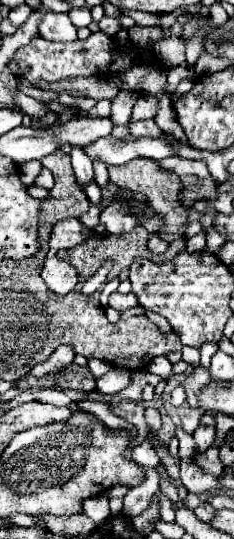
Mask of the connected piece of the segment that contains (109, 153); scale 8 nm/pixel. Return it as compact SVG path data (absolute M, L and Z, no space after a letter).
M164 133L162 137L124 137L116 139L112 135L98 139L96 143L84 147L90 159L102 159L106 165L122 165L126 161L132 161L136 157L148 157L148 159L168 159L178 155L178 151L172 147L174 135Z

